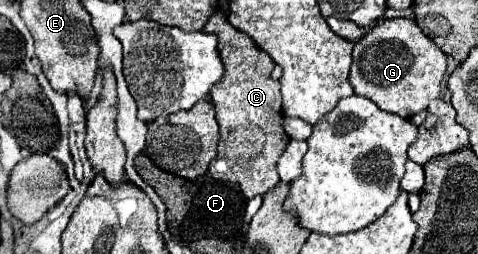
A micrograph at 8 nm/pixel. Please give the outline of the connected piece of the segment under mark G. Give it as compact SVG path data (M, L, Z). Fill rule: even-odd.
M385 19L371 27L353 47L353 65L349 83L355 95L371 99L379 109L411 117L427 109L429 101L439 97L439 85L445 77L447 55L419 29L411 19Z

